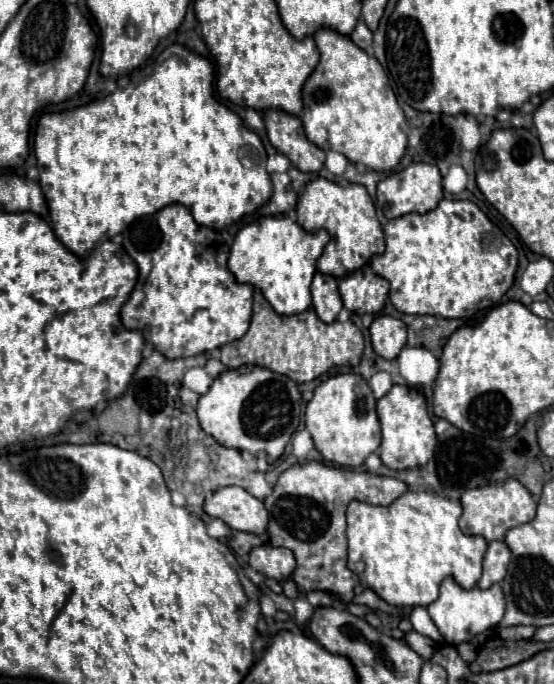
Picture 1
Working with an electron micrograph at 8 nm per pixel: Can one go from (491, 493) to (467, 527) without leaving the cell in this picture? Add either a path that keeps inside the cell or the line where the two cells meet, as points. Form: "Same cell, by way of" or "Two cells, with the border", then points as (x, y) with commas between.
Same cell, by way of (473, 508)

